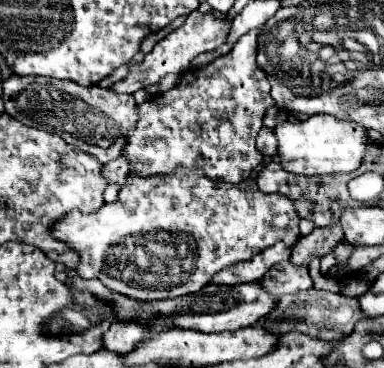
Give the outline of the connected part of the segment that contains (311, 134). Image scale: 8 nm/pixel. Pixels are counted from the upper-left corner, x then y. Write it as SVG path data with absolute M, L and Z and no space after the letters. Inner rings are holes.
M312 115L298 125L286 121L278 125L274 133L278 137L278 153L282 157L282 167L296 175L356 171L362 163L364 147L368 143L366 127L350 119L338 119L334 115Z

